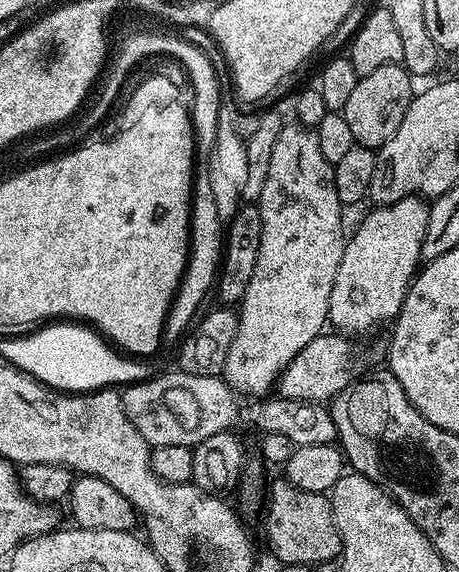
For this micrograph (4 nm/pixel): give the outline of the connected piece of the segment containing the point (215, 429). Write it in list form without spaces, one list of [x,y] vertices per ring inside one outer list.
[[[181,369],[162,374],[133,382],[121,392],[127,418],[151,448],[186,446],[193,449],[212,435],[238,427],[285,435],[296,447],[331,445],[337,440],[331,410],[321,402],[285,397],[251,399],[232,389],[221,376],[190,375]]]

